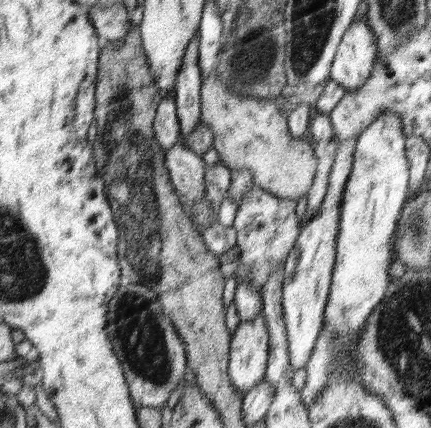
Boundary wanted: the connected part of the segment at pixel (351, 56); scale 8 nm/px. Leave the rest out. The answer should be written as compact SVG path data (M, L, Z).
M367 18L353 22L342 37L330 71L330 79L353 92L369 79L376 61L376 37Z

